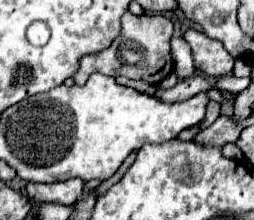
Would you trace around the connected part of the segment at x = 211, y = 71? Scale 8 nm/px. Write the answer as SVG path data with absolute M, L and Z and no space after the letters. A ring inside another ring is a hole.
M189 28L183 34L183 40L191 46L193 62L199 72L213 78L221 78L233 70L235 60L231 58L231 54L225 50L225 46L219 40L211 40L203 32L193 28Z

